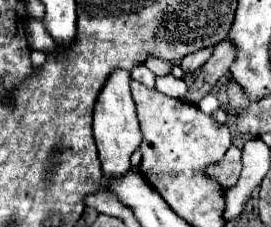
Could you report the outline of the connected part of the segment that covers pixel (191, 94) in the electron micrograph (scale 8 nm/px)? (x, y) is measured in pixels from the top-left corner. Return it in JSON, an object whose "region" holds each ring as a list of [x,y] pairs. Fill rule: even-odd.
{"region":[[[226,39],[222,43],[218,43],[214,47],[214,55],[210,57],[210,61],[198,71],[196,75],[196,81],[194,81],[194,87],[190,87],[186,91],[186,95],[182,97],[184,103],[192,103],[196,105],[206,93],[210,93],[210,89],[218,83],[220,77],[228,75],[228,69],[234,61],[234,47],[232,43]]]}

